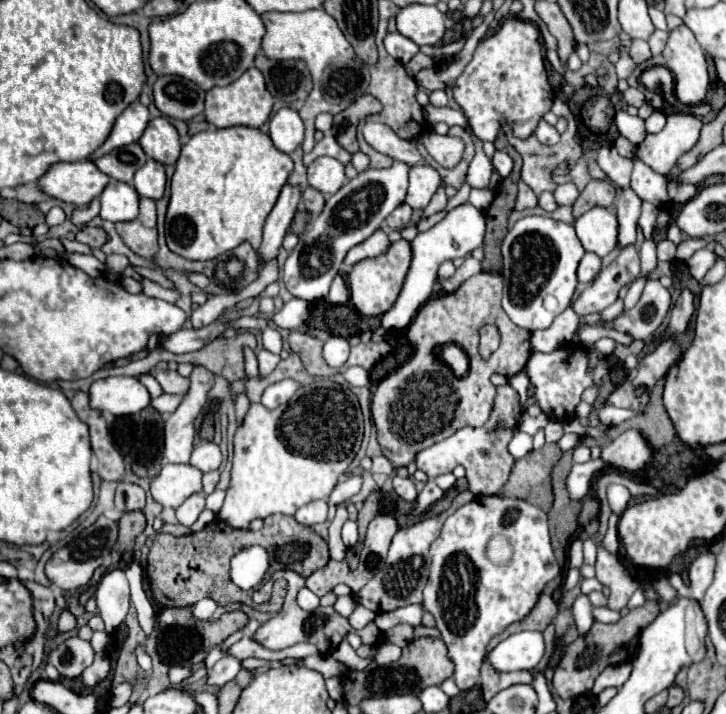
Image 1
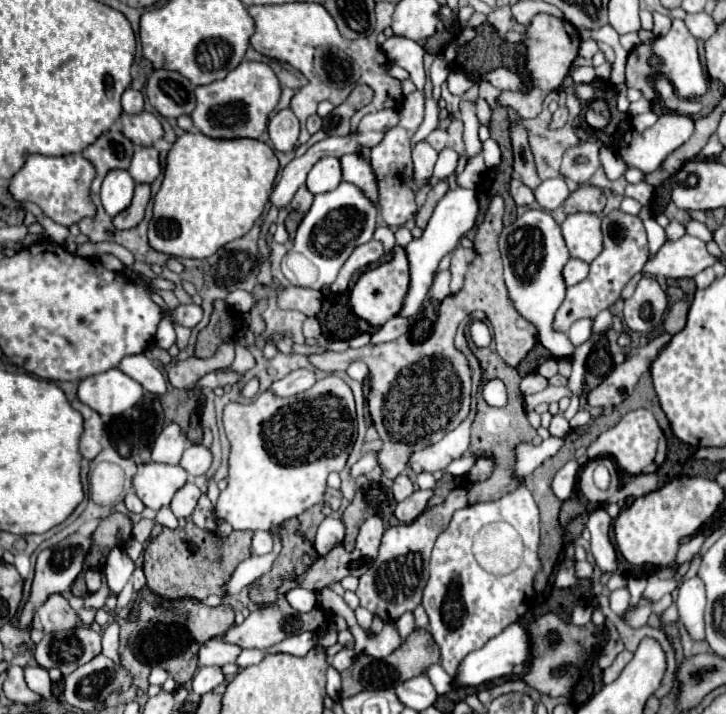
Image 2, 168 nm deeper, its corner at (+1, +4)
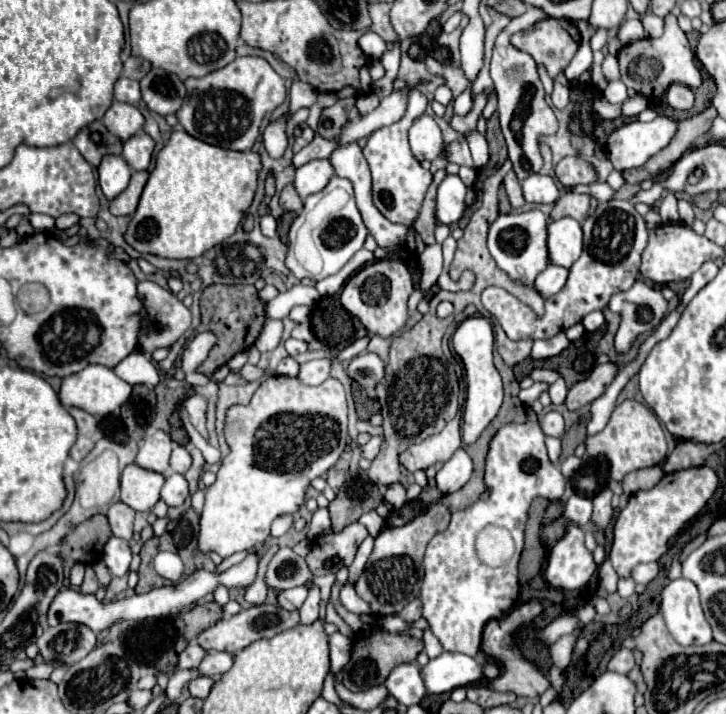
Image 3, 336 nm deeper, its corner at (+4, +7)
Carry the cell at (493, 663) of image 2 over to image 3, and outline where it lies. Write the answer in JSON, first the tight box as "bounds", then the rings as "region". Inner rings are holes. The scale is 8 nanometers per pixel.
{"bounds":[422,654,484,694],"region":[[[440,654],[422,668],[422,678],[430,694],[452,692],[484,678],[484,662],[468,654]]]}

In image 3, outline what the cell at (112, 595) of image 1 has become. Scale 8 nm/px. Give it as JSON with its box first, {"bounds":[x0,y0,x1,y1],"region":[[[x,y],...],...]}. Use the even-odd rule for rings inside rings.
{"bounds":[104,538,132,576],"region":[[[110,538],[104,546],[104,562],[110,570],[112,576],[126,576],[128,568],[130,568],[130,560],[132,560],[132,552],[130,552],[130,544],[122,538]]]}

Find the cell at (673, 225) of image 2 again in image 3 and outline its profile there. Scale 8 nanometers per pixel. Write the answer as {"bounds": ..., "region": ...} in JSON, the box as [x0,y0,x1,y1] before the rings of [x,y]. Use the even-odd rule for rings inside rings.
{"bounds":[658,192,678,224],"region":[[[668,192],[668,196],[662,200],[660,208],[658,208],[660,216],[662,216],[662,224],[668,224],[668,222],[678,222],[678,208],[676,208],[676,198],[672,192]]]}

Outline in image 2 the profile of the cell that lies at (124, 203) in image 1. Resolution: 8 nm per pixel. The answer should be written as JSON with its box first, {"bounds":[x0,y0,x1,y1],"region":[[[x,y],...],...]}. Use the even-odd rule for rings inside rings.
{"bounds":[101,169,135,217],"region":[[[113,169],[111,173],[107,173],[101,187],[105,211],[111,217],[115,217],[123,209],[127,209],[133,199],[133,189],[135,189],[135,181],[125,169]]]}

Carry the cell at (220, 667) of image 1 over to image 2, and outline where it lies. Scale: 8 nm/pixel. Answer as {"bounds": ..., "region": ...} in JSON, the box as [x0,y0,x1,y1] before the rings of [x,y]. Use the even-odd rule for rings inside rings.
{"bounds":[193,667,225,695],"region":[[[201,667],[193,677],[193,691],[197,695],[205,695],[205,693],[213,691],[215,687],[219,687],[223,681],[225,681],[225,677],[219,667]]]}

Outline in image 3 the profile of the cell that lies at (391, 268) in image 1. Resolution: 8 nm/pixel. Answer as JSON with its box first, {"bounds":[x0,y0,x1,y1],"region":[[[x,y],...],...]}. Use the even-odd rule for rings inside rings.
{"bounds":[340,258,414,338],"region":[[[384,258],[384,260],[376,260],[368,266],[364,266],[362,270],[358,270],[344,284],[342,294],[340,294],[340,302],[352,316],[356,316],[366,326],[366,330],[370,334],[390,338],[408,320],[406,302],[408,302],[412,290],[414,290],[412,276],[410,276],[408,268],[404,266],[404,262],[398,258]]]}

